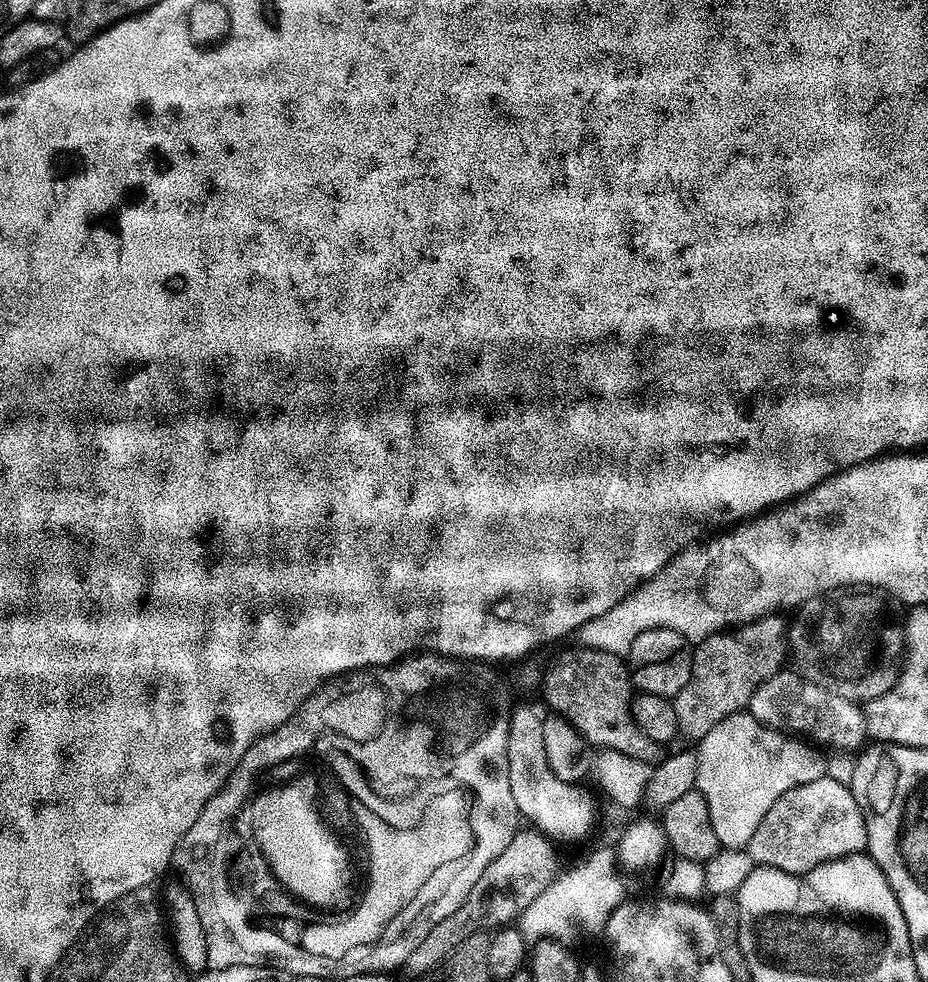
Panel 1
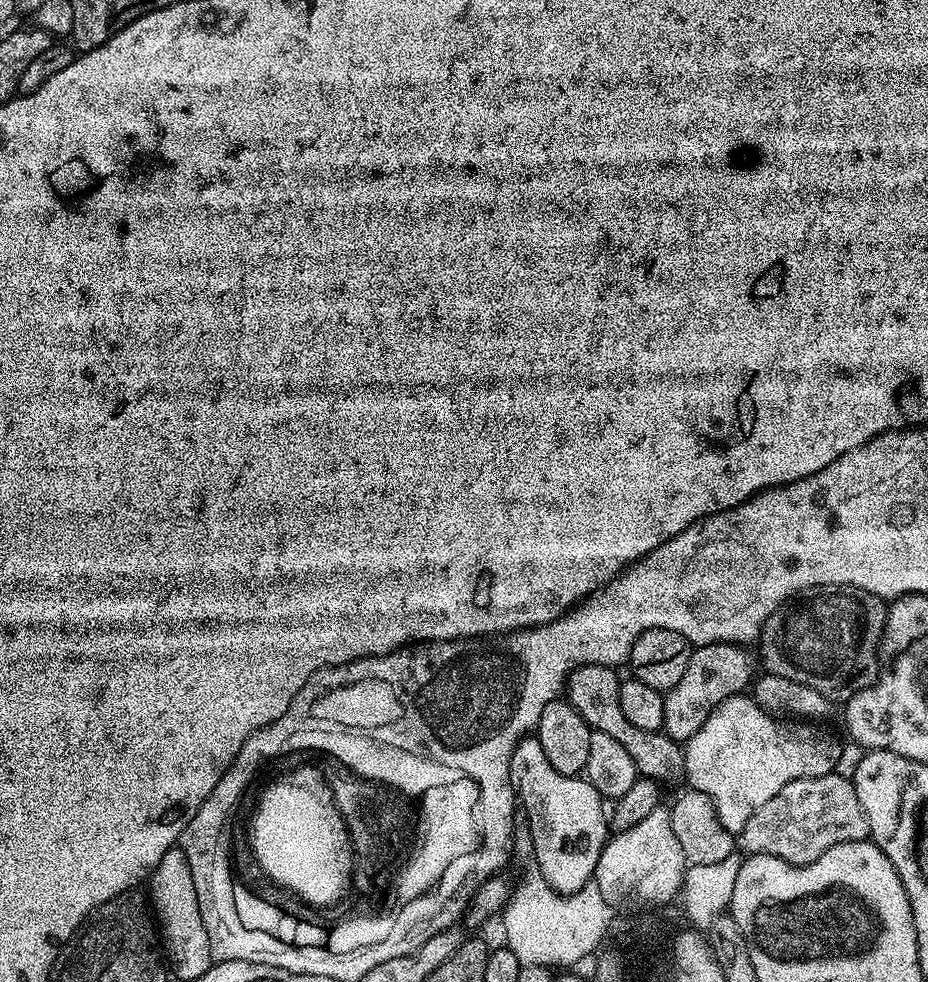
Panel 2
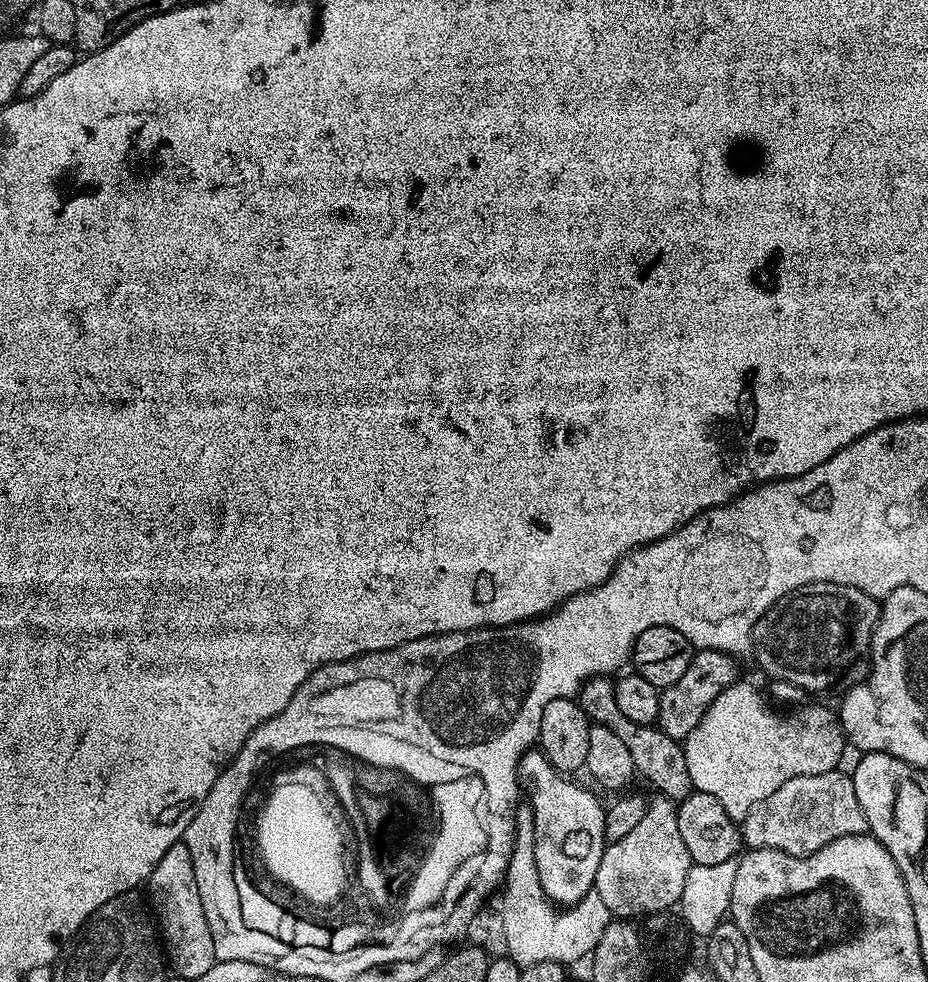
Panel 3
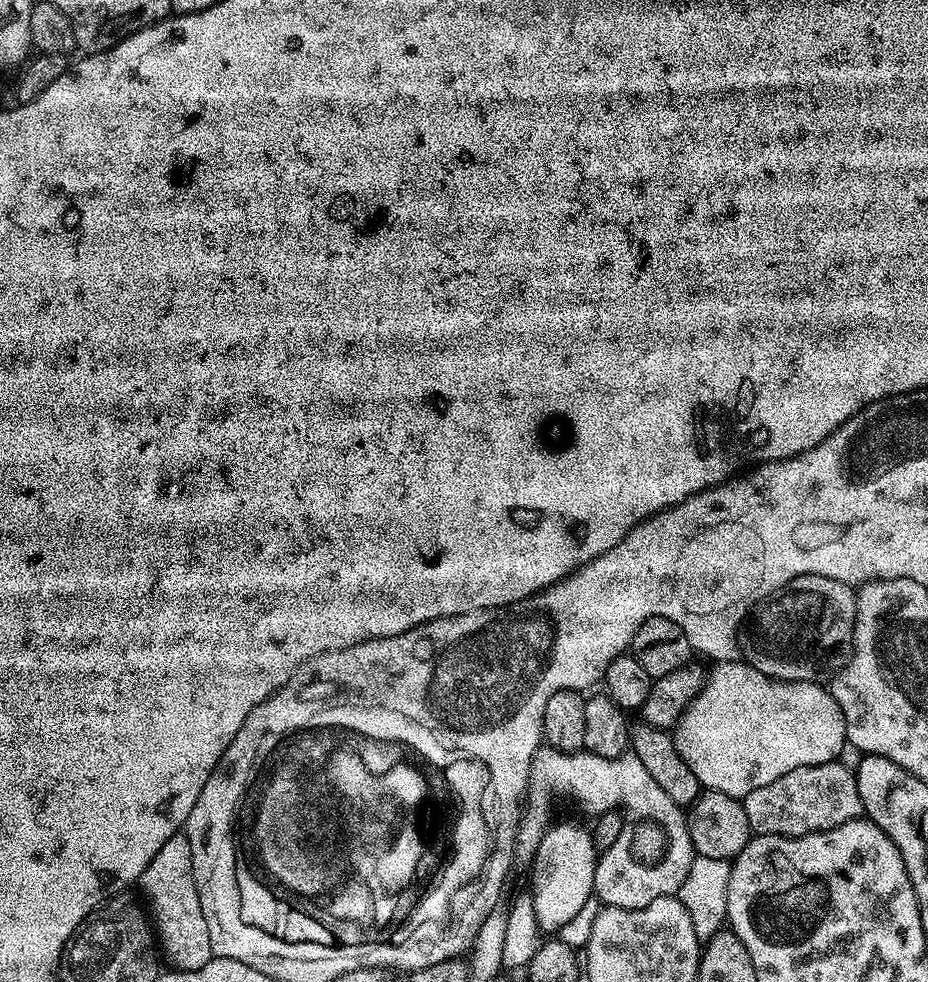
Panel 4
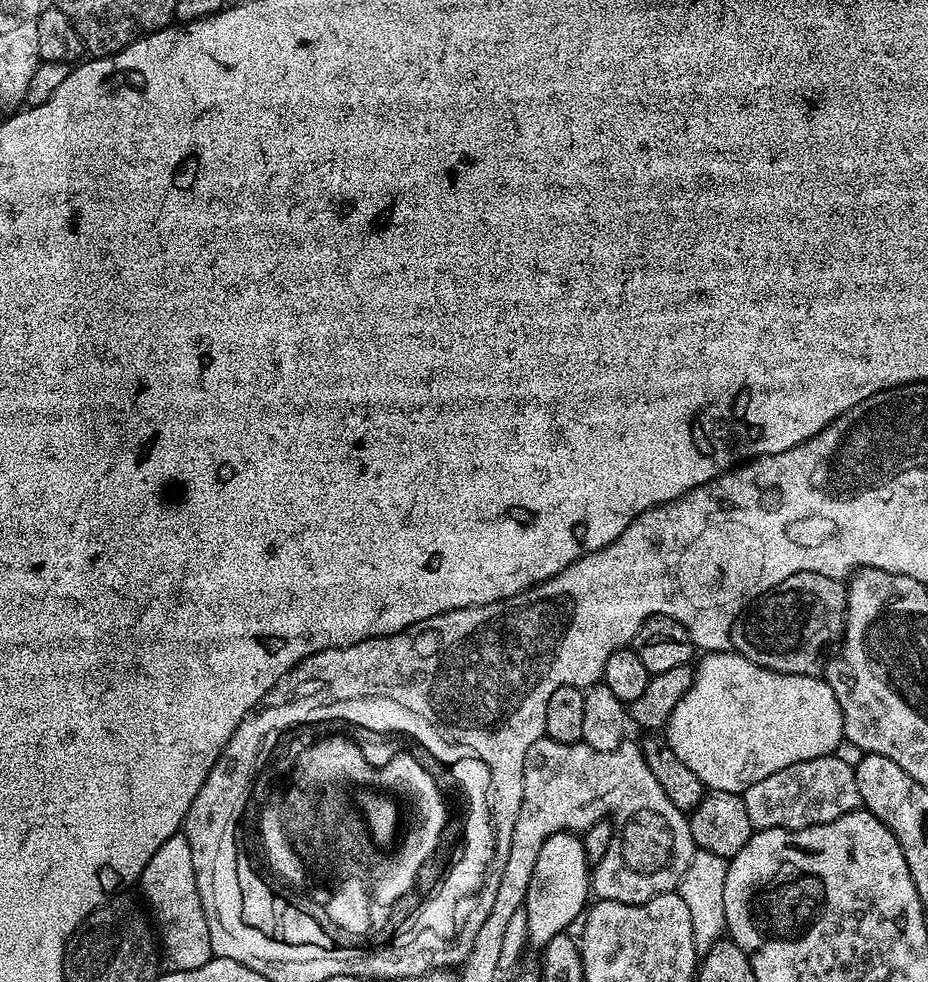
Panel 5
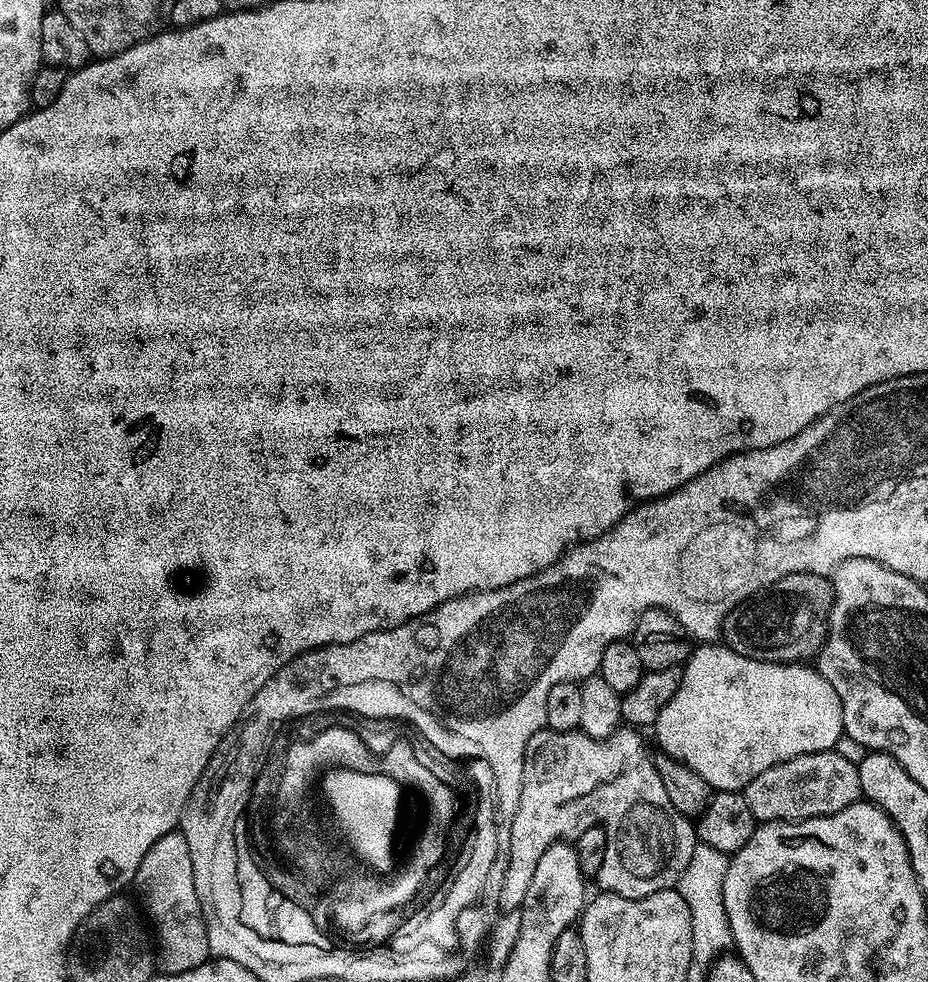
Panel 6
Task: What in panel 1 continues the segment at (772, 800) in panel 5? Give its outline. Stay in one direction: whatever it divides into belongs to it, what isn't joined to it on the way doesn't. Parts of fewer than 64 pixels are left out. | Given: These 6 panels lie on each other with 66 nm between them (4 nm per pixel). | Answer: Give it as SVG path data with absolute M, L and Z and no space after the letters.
M824 775L818 782L806 782L806 786L786 790L766 810L766 818L758 822L758 830L754 830L746 850L753 865L802 876L840 856L863 853L867 847L866 822L851 787Z

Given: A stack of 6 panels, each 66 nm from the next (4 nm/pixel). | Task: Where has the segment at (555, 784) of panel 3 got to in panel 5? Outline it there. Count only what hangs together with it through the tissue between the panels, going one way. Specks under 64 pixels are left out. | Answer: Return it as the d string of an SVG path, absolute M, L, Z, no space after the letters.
M556 832L546 838L538 854L538 862L534 862L534 874L530 878L522 909L528 918L528 944L540 950L550 942L550 938L560 932L568 932L572 923L581 919L589 903L588 896L590 897L590 865L584 853L583 839L571 832Z

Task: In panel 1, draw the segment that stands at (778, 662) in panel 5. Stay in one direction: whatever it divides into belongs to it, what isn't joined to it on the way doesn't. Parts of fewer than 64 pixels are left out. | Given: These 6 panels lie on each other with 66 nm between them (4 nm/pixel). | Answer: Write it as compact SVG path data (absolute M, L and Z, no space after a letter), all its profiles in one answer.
M840 590L835 594L815 596L795 609L792 625L786 628L786 652L791 667L803 680L822 686L838 698L853 702L867 702L882 698L896 684L898 657L904 644L901 625L888 624L884 604L879 595L868 590Z

